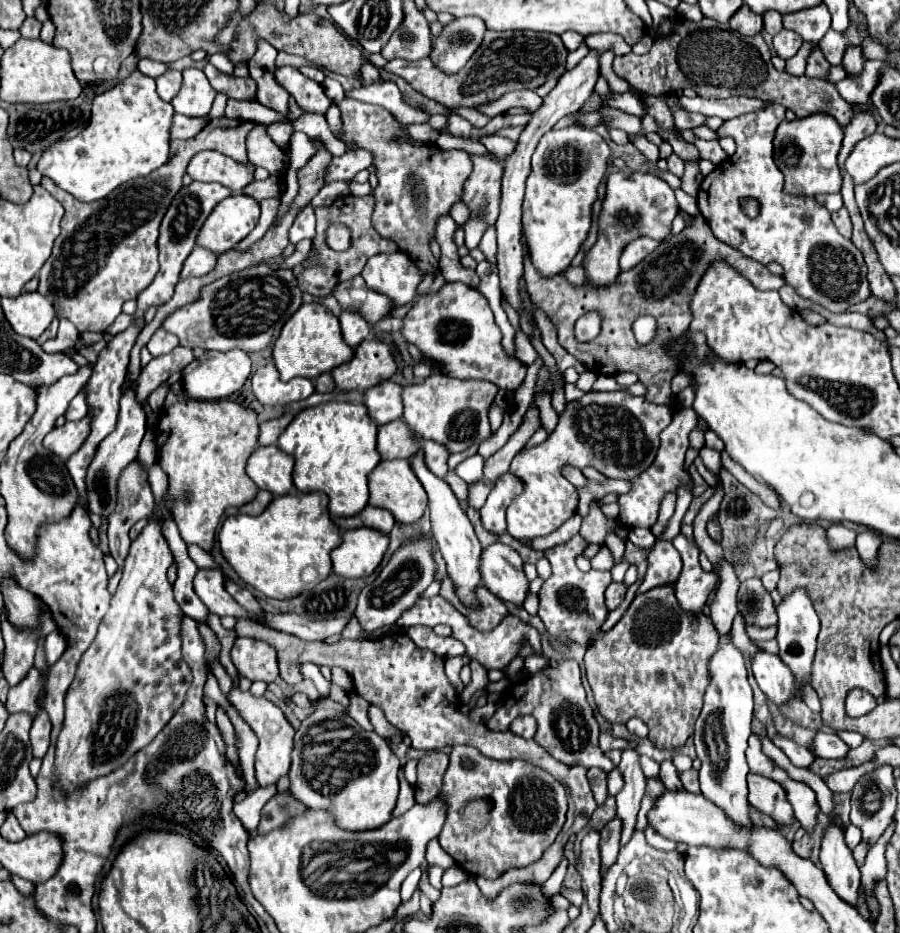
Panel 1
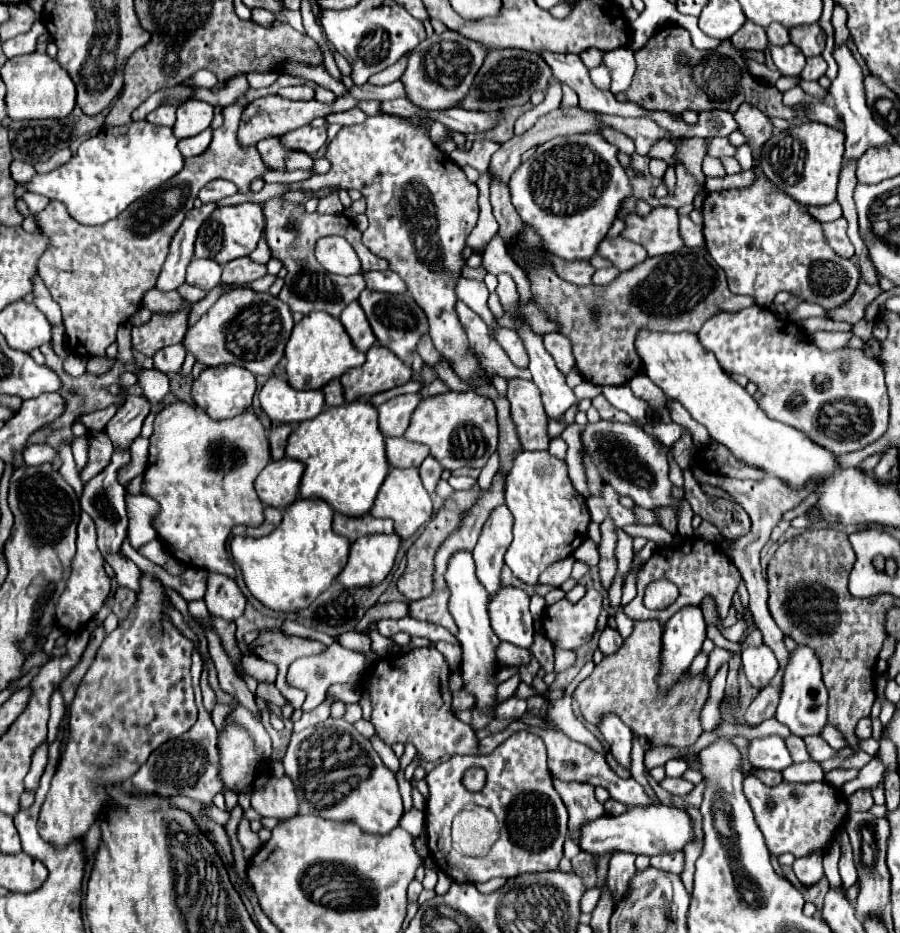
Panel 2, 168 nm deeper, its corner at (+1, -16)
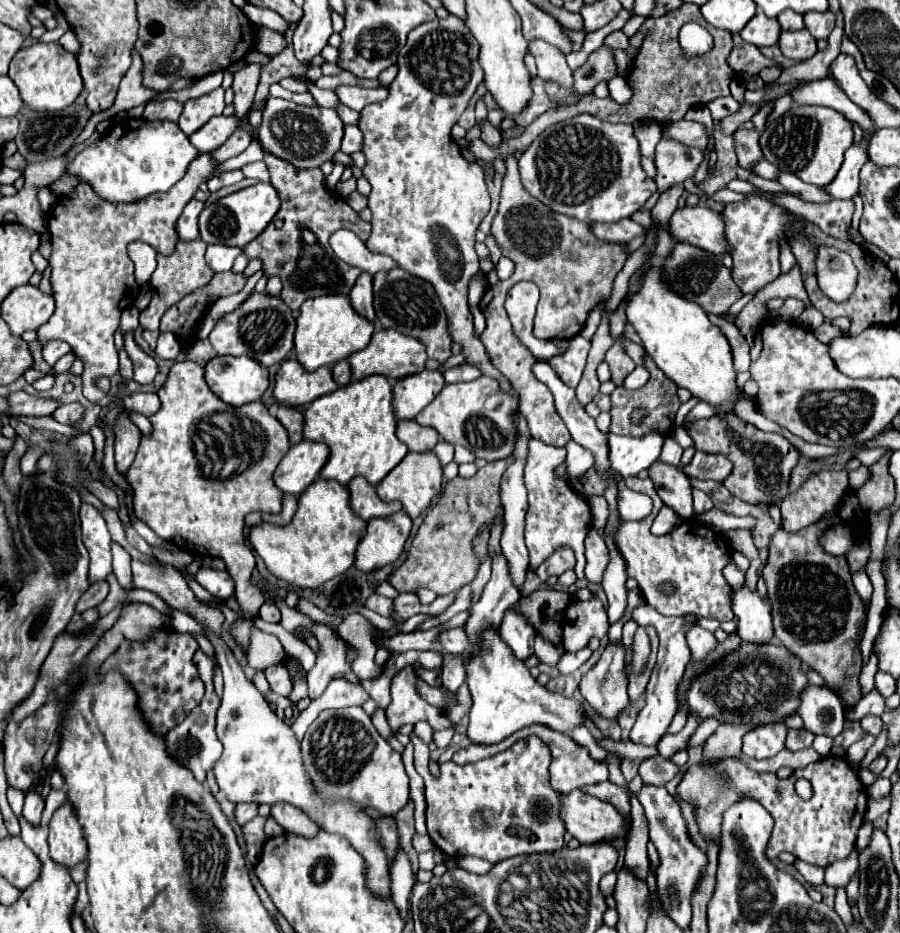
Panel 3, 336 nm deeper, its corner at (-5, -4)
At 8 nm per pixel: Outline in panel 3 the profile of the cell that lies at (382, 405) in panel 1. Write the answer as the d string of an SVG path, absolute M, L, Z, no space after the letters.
M423 370L401 378L393 386L393 414L409 416L397 420L413 420L443 388L443 376L437 370Z

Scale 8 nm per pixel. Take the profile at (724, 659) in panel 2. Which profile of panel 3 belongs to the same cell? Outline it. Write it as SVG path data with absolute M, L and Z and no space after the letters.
M691 714L691 716L687 718L685 728L683 728L681 732L677 732L677 734L665 734L665 736L659 740L659 744L657 744L659 754L661 754L663 758L671 758L675 752L685 750L689 738L691 738L691 734L697 730L697 726L699 726L699 720L695 718L695 714Z

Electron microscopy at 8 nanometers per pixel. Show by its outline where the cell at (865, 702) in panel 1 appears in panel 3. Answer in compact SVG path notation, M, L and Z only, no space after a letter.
M867 714L867 716L863 716L863 718L861 718L861 728L863 728L865 732L873 734L873 736L877 736L877 734L879 734L881 726L883 726L883 722L881 722L881 718L879 718L879 716Z

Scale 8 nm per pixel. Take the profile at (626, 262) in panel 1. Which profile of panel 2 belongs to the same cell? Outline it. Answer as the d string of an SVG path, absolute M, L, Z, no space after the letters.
M621 236L605 238L597 246L597 254L603 258L609 258L621 272L627 272L629 268L641 264L647 258L647 252L645 248L641 248L641 244L635 244Z

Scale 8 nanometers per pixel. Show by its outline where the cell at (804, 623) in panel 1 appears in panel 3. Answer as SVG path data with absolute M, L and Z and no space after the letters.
M809 684L799 694L799 706L795 712L803 718L803 724L813 734L827 734L835 738L845 724L845 710L841 700L829 686Z

